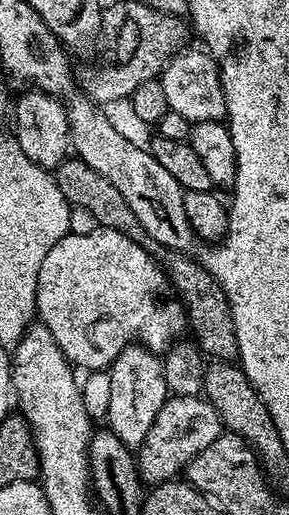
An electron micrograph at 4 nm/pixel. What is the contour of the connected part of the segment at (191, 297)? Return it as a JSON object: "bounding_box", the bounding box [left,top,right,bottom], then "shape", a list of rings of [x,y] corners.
{"bounding_box":[55,159,238,361],"shape":[[[66,159],[55,170],[55,176],[59,183],[59,191],[69,200],[74,210],[82,209],[94,217],[96,224],[103,229],[114,229],[139,247],[143,247],[148,254],[160,256],[162,268],[169,277],[176,296],[186,306],[186,318],[195,343],[204,356],[213,357],[217,361],[231,361],[237,357],[238,343],[234,335],[234,321],[231,319],[229,300],[226,293],[211,274],[203,268],[195,258],[188,254],[176,251],[164,250],[135,219],[135,214],[128,207],[126,200],[119,195],[119,190],[97,171],[93,171],[87,163],[78,159]]]}

